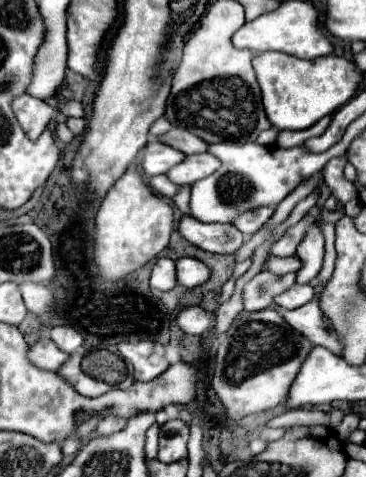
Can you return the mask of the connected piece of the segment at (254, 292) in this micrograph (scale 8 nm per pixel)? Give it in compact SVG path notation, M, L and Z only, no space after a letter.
M260 272L256 274L250 282L246 282L242 290L242 300L244 300L244 310L254 312L254 310L264 310L272 306L272 298L276 294L286 292L292 284L296 282L296 274L286 274L286 276L274 276L272 272Z

